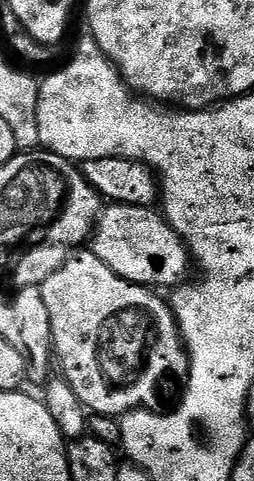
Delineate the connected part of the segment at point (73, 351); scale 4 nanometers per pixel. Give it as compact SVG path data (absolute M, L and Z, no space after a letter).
M90 249L77 250L58 270L50 273L50 277L46 277L46 281L40 284L39 289L42 293L42 301L46 301L46 313L50 313L52 345L55 358L58 360L58 367L60 363L61 369L64 370L61 371L62 377L70 385L70 389L74 389L74 393L78 393L78 401L82 401L82 405L93 416L116 415L115 417L123 417L130 411L139 410L159 412L169 406L167 403L172 398L175 400L181 394L182 388L188 381L188 351L184 347L184 339L180 336L180 330L176 324L176 318L172 313L171 306L165 300L163 303L156 296L159 294L155 290L141 287L138 283L131 283L122 277L118 277L118 273L114 273L114 269L110 269Z

